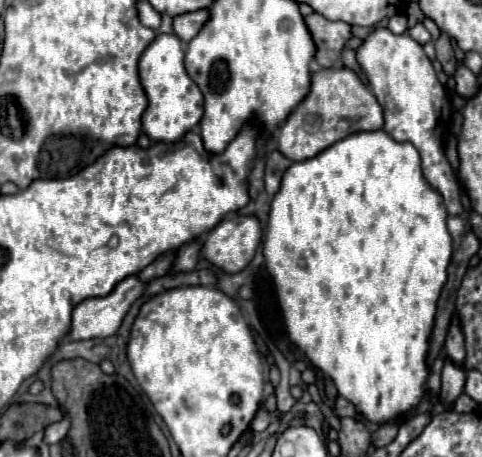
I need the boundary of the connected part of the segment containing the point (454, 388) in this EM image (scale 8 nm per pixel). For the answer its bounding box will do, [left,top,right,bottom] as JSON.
[440,358,466,404]

